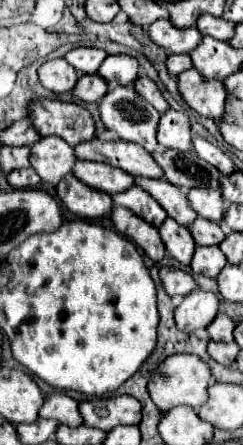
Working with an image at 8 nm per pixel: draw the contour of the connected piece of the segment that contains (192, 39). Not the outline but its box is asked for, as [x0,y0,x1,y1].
[148,19,202,53]

